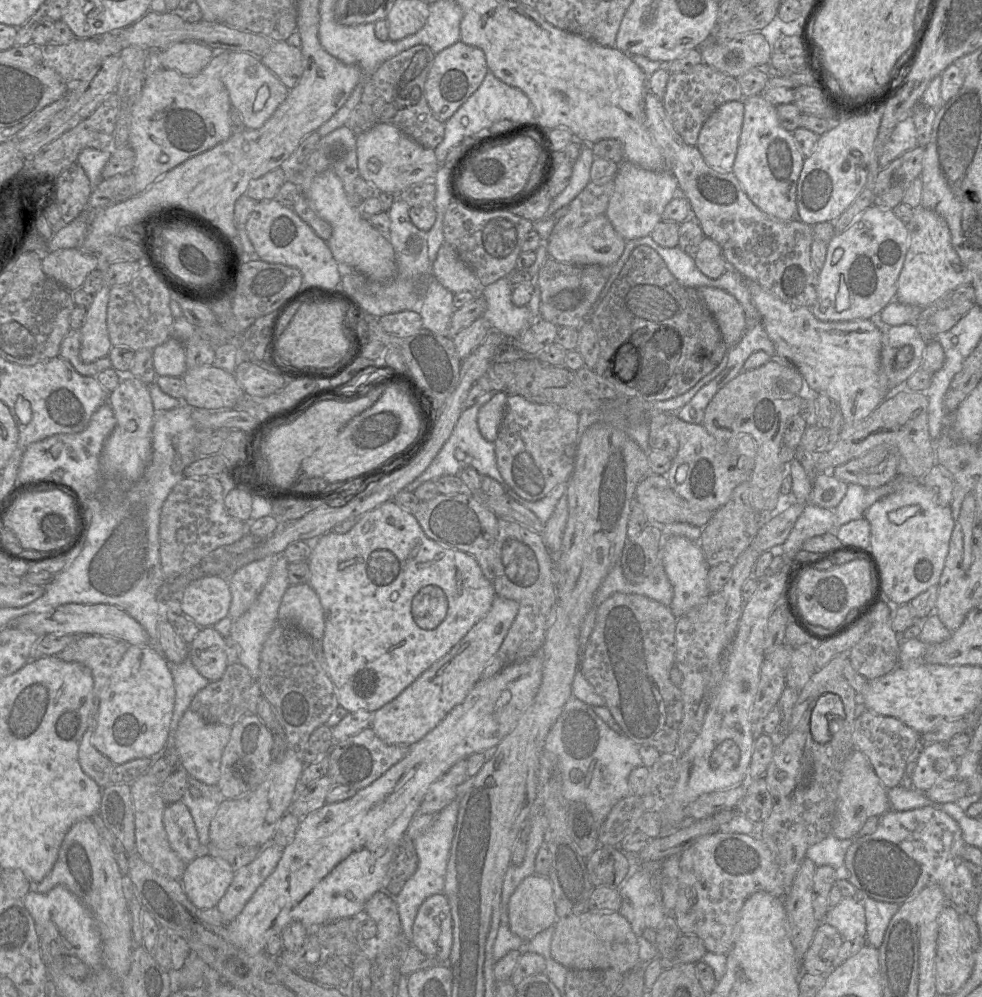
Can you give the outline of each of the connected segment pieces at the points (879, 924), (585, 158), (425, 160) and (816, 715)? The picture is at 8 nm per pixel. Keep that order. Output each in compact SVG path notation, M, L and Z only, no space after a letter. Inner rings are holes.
M858 889L855 898L863 904L865 909L867 944L879 949L889 922L901 904L872 899Z
M582 144L581 152L577 158L573 169L570 182L565 190L553 199L546 217L551 217L556 211L564 206L568 206L589 184L590 171L595 156L590 144Z
M378 123L356 137L358 171L377 191L400 194L415 183L432 180L439 168L434 149L425 148L396 126Z
M826 693L820 696L814 706L810 731L813 739L819 744L826 744L831 739L829 723L835 717L844 718L844 705L839 695Z

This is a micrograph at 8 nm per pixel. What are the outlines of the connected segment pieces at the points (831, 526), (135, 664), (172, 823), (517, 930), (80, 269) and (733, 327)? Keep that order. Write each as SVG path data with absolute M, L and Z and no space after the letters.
M807 503L782 544L783 554L788 555L789 558L794 558L806 540L835 530L834 510Z
M149 644L128 645L99 700L93 746L115 765L151 758L166 746L175 704L168 661Z
M182 800L167 804L163 824L171 848L186 864L199 855L208 854L199 842L194 819Z
M548 876L526 877L508 903L510 930L525 942L555 925L558 920L552 883Z
M65 248L48 252L41 260L46 276L74 292L81 288L86 276L98 267L98 260L80 248Z
M699 287L697 291L715 318L727 347L736 346L741 341L746 327L745 312L741 303L720 288Z

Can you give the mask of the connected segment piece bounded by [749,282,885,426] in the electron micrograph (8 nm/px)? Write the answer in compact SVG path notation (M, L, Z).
M749 282L753 302L761 315L763 326L780 358L788 359L818 394L827 395L842 411L846 426L866 419L883 400L885 393L879 383L880 352L883 329L870 319L825 322L816 318L810 308L795 306L775 296L755 282Z

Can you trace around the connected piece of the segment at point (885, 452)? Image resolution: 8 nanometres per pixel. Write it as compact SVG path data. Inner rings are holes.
M882 444L834 468L834 477L847 483L877 488L897 476L900 453L893 445Z

